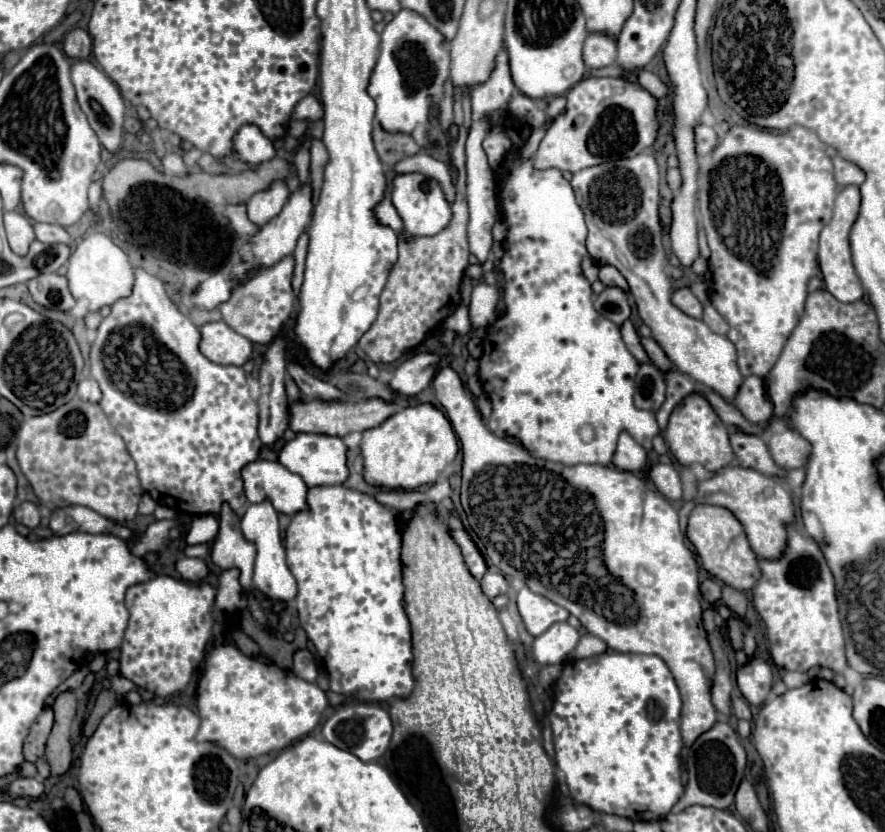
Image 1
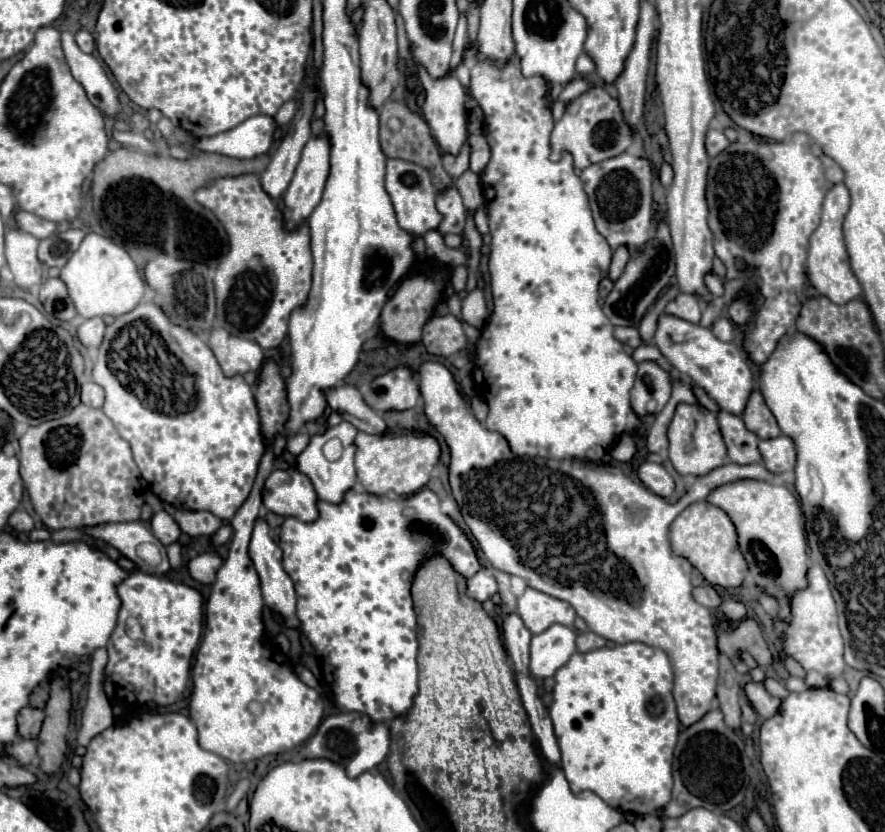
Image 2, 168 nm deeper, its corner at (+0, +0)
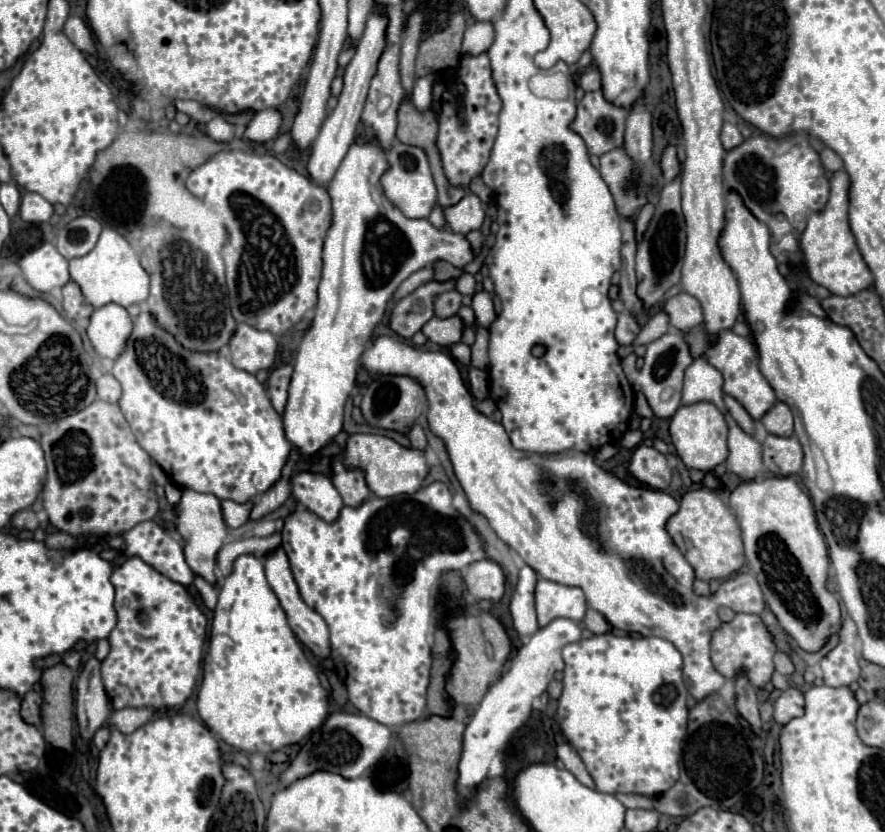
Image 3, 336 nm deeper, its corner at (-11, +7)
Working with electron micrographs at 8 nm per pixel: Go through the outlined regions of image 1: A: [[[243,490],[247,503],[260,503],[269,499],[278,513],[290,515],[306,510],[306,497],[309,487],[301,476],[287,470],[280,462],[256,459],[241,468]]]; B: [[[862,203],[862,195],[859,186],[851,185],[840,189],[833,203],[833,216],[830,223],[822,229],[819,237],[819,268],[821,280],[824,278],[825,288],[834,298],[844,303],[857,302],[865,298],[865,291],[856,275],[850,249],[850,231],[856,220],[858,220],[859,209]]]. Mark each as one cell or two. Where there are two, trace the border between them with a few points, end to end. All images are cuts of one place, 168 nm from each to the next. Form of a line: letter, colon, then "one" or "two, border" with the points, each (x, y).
A: one
B: one

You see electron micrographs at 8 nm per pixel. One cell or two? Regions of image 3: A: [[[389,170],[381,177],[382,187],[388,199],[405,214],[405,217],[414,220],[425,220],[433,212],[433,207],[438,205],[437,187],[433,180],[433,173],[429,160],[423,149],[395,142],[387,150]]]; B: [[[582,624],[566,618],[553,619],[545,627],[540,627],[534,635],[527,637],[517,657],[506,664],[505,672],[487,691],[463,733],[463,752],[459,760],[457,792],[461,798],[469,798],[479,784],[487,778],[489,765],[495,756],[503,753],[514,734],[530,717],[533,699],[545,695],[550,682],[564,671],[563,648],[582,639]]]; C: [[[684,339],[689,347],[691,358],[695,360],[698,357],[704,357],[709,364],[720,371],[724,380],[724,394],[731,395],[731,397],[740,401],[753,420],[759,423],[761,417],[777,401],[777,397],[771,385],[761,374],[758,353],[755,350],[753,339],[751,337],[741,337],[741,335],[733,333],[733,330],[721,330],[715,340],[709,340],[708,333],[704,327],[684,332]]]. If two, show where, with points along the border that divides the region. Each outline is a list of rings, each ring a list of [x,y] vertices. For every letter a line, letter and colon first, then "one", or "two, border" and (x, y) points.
A: one
B: one
C: one

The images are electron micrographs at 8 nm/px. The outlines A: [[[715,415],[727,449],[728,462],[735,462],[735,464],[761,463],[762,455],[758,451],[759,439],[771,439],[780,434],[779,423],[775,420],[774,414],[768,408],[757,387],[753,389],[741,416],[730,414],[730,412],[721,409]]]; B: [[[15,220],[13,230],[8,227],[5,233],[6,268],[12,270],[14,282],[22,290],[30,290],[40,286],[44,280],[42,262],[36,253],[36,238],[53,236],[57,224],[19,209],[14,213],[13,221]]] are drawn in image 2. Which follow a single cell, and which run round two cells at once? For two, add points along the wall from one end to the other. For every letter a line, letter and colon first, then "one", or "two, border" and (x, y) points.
A: two, border (741, 416), (743, 423), (758, 439)
B: two, border (14, 226), (16, 225), (23, 231), (29, 232), (36, 237)

